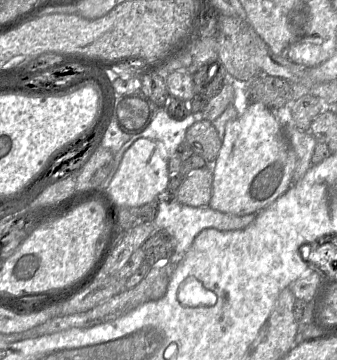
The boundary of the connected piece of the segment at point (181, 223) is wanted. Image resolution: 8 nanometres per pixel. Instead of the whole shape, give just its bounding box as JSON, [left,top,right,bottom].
[154,198,257,263]

